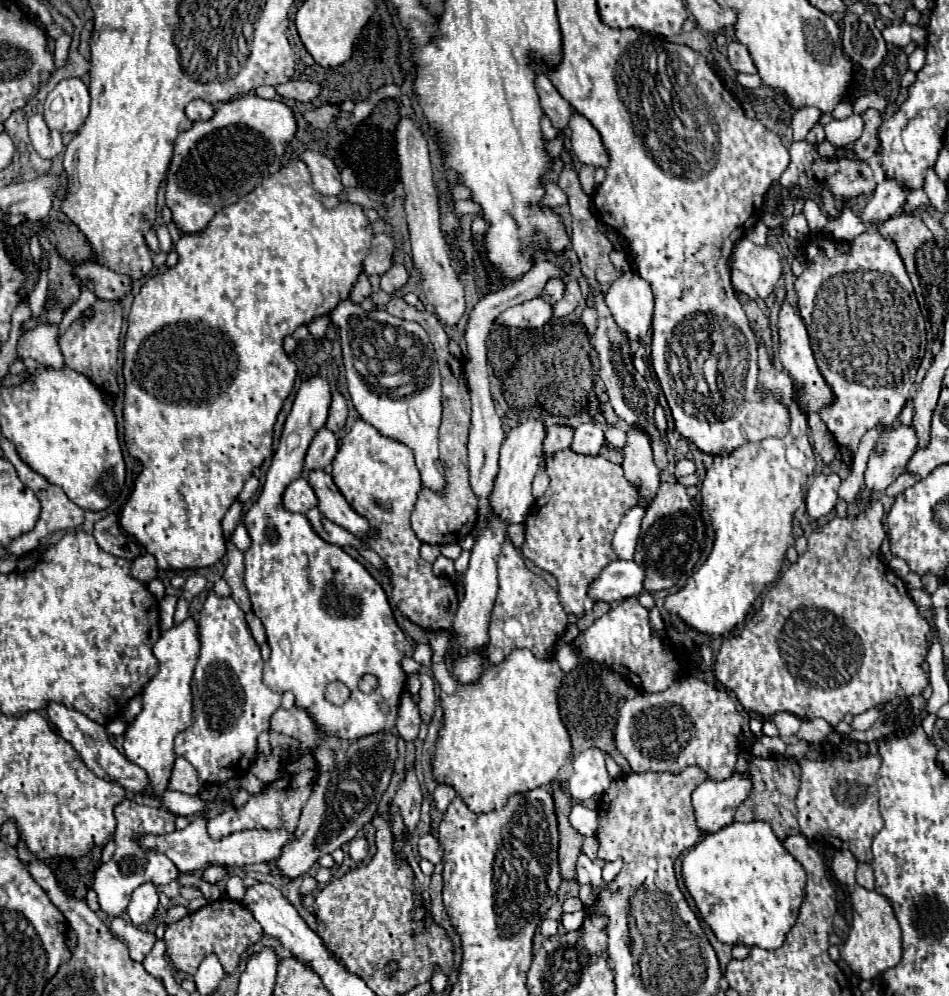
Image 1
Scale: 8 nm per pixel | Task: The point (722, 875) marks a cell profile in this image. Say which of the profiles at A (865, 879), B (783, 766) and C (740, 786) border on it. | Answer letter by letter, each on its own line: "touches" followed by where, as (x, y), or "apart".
A: apart
B: touches (764, 822)
C: touches (719, 828)

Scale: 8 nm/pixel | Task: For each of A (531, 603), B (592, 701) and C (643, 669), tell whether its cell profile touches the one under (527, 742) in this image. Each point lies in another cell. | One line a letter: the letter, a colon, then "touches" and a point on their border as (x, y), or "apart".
A: touches (522, 648)
B: touches (562, 717)
C: apart

